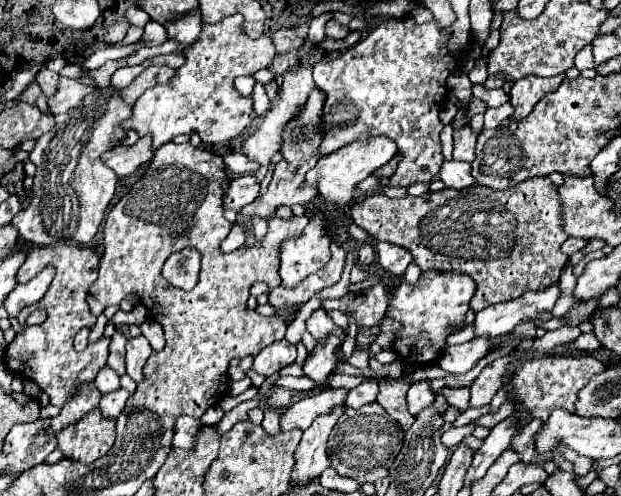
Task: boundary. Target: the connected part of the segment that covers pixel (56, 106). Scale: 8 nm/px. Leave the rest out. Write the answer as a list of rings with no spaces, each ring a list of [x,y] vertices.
[[[61,77],[59,79],[59,91],[55,97],[49,99],[49,109],[51,113],[67,113],[69,109],[75,109],[79,105],[83,105],[85,95],[89,95],[91,91],[95,91],[95,87],[83,85],[77,79],[69,79],[69,77]]]

